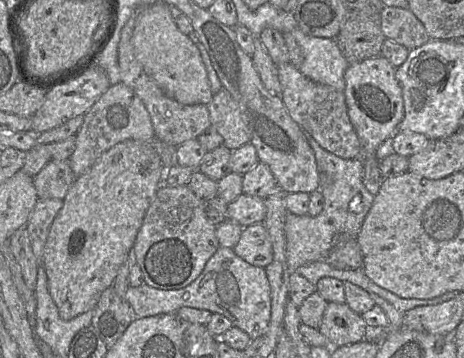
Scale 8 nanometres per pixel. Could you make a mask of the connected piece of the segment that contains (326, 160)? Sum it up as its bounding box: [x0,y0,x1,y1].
[286,135,375,275]

